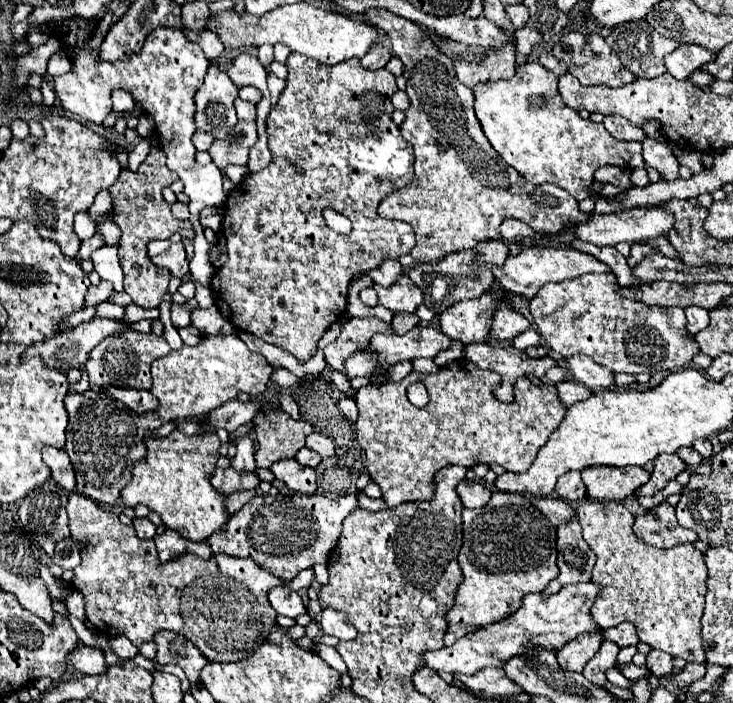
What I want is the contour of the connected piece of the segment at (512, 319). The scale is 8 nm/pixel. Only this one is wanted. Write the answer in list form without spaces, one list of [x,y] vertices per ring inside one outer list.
[[[499,304],[499,308],[493,314],[493,322],[491,322],[491,328],[489,328],[489,338],[495,338],[499,342],[513,340],[515,336],[519,336],[527,328],[529,328],[527,318],[513,312],[509,308],[509,304]]]

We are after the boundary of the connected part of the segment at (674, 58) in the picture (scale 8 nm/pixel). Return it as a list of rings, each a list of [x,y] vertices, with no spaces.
[[[685,44],[665,58],[665,66],[671,76],[677,76],[679,80],[687,80],[695,70],[701,70],[705,64],[713,62],[715,58],[717,52],[711,52],[695,44]]]

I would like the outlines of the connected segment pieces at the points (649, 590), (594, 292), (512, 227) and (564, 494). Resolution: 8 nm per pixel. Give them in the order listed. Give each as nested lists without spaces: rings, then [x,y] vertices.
[[[583,502],[577,508],[577,518],[583,528],[583,540],[595,552],[597,562],[593,568],[593,582],[601,584],[601,594],[597,596],[591,616],[599,628],[607,630],[621,622],[631,622],[637,628],[637,636],[641,642],[649,644],[655,650],[663,650],[671,656],[681,656],[687,662],[705,662],[705,652],[701,646],[701,616],[705,608],[705,580],[707,566],[703,564],[703,552],[699,552],[693,544],[681,544],[669,550],[661,550],[649,546],[641,538],[637,538],[631,530],[633,514],[619,502]]]
[[[585,274],[575,280],[545,284],[529,302],[541,338],[561,358],[585,354],[611,372],[671,372],[691,364],[699,346],[685,332],[681,308],[647,306],[619,292],[613,274]]]
[[[509,218],[501,224],[501,236],[507,242],[515,242],[521,238],[535,238],[535,234],[537,232],[533,228],[529,228],[527,224],[523,224],[521,220],[515,220],[515,218]]]
[[[567,472],[567,474],[563,474],[557,480],[555,492],[559,494],[559,498],[569,500],[569,502],[575,502],[575,500],[585,498],[587,494],[585,494],[585,484],[581,480],[581,472]]]

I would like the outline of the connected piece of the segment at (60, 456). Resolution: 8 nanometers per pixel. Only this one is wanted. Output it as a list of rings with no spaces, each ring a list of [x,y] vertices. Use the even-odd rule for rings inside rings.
[[[53,446],[43,448],[43,462],[49,466],[51,478],[63,490],[69,490],[69,492],[75,490],[75,472],[73,472],[73,466],[71,466],[65,450],[59,450],[59,448],[53,448]]]

